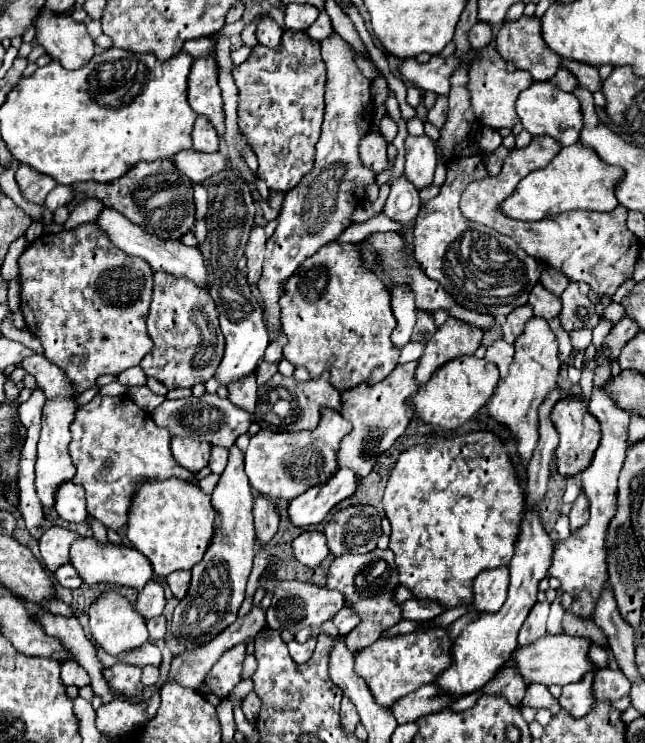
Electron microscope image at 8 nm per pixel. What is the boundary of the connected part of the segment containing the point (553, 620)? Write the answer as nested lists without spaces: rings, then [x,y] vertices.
[[[558,589],[558,599],[552,603],[552,607],[550,607],[550,615],[548,615],[548,633],[552,633],[552,635],[560,635],[560,633],[564,633],[564,631],[562,631],[564,609],[562,609],[562,605],[560,605],[560,595],[562,595],[562,591]]]

